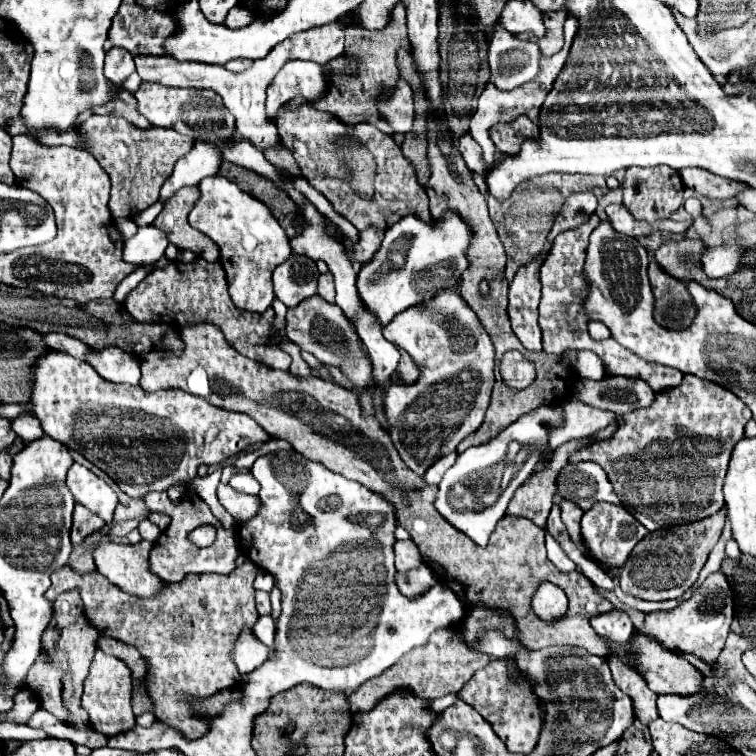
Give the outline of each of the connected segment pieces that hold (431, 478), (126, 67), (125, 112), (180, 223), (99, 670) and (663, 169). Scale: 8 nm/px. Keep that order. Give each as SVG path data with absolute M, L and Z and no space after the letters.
M451 452L449 456L443 456L441 460L437 460L431 468L427 468L427 472L421 476L421 480L425 484L439 484L443 474L445 474L445 470L455 462L455 456L457 456L457 452Z
M117 46L107 50L105 76L115 80L115 84L117 84L117 82L125 80L129 74L131 74L131 54L123 48L117 48Z
M119 92L117 100L113 100L113 104L109 104L97 112L113 112L113 114L123 116L131 124L137 124L139 128L153 128L153 124L149 124L149 120L137 110L137 98L129 92Z
M181 188L181 192L175 192L171 200L165 202L165 208L155 218L155 226L163 228L169 236L169 242L179 246L181 250L191 250L197 256L205 260L219 260L219 250L209 236L203 236L201 232L193 230L187 222L189 212L197 204L197 198L201 196L199 188Z
M99 644L95 646L95 656L91 662L89 676L83 682L85 692L83 692L83 708L89 710L91 714L91 726L105 734L105 736L115 736L117 732L127 732L129 728L135 726L135 714L131 710L131 676L129 676L129 668L113 658L101 652Z
M633 166L627 170L623 180L623 206L635 220L643 222L657 222L669 218L681 204L683 204L683 182L677 170L669 166L653 166L653 168L639 168Z

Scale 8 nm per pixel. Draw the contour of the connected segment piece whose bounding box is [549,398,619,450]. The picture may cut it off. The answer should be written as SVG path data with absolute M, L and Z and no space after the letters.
M569 398L565 402L565 416L567 416L565 424L561 428L553 430L553 436L549 436L553 450L569 440L593 436L593 434L605 430L611 422L619 420L619 416L615 412L581 404L575 398Z

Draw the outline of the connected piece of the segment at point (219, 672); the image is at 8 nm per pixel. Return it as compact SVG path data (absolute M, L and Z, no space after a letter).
M65 566L53 572L50 578L51 586L45 592L47 600L53 602L59 594L77 588L85 616L99 636L127 642L139 648L149 660L147 688L155 702L155 716L161 722L171 720L177 724L177 730L189 740L202 737L208 724L189 703L239 682L241 676L231 652L243 628L253 630L259 618L255 610L253 582L227 582L225 574L189 574L181 582L169 584L161 596L141 600L125 596L125 592L105 580L99 572L81 576L71 566Z

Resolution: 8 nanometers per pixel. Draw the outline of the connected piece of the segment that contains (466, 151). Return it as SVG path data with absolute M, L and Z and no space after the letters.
M469 132L459 138L459 150L461 150L463 160L465 160L465 164L467 164L467 168L469 168L471 172L477 172L477 174L481 174L481 176L487 172L487 166L485 166L483 160L481 160L481 148L479 148L479 144L471 138Z

